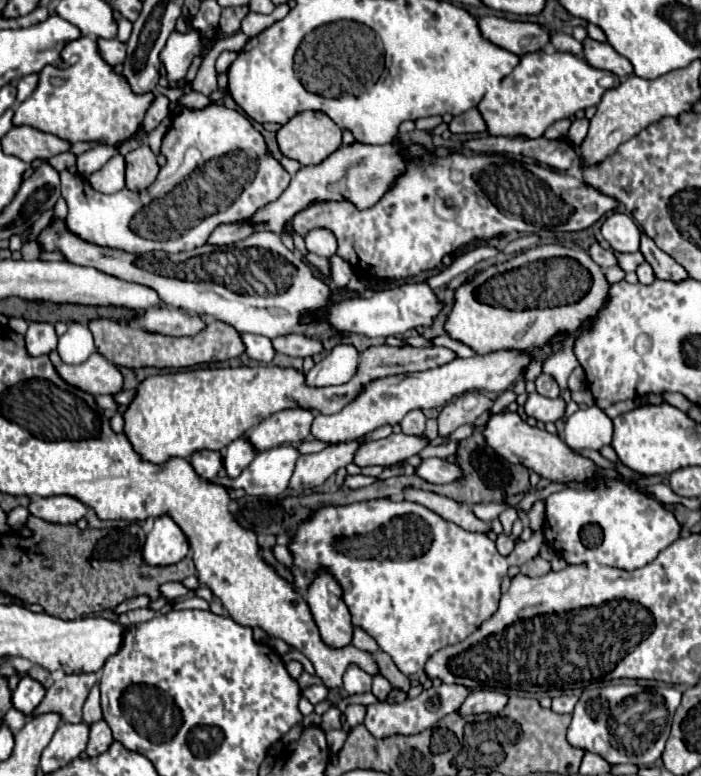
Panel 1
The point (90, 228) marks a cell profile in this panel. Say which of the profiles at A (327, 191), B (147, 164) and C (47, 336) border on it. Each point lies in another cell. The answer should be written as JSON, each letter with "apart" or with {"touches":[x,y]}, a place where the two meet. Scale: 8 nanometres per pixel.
{"A":{"touches":[252,214]},"B":{"touches":[134,190]},"C":"apart"}

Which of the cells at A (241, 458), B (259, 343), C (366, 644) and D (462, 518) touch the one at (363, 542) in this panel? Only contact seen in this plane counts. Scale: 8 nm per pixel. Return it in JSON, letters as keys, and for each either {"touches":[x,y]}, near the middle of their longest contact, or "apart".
{"A":"apart","B":"apart","C":{"touches":[368,635]},"D":{"touches":[442,517]}}

